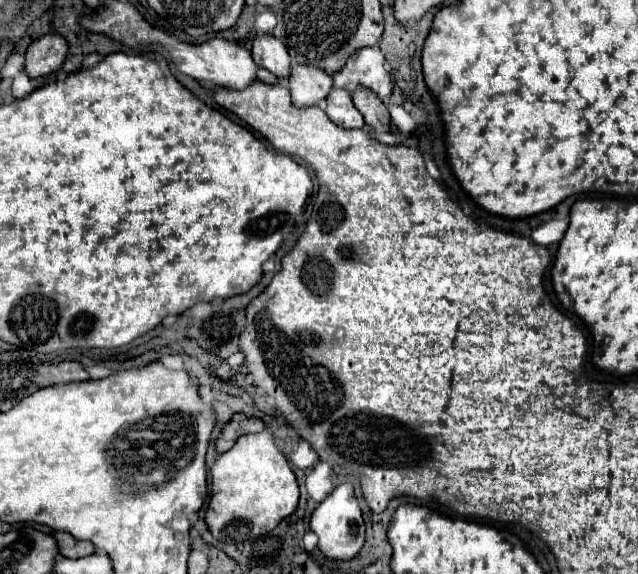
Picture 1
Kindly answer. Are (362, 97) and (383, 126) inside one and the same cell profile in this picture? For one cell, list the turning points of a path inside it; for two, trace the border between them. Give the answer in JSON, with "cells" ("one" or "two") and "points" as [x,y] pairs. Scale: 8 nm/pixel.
{"cells":"one","points":[[380,127]]}

